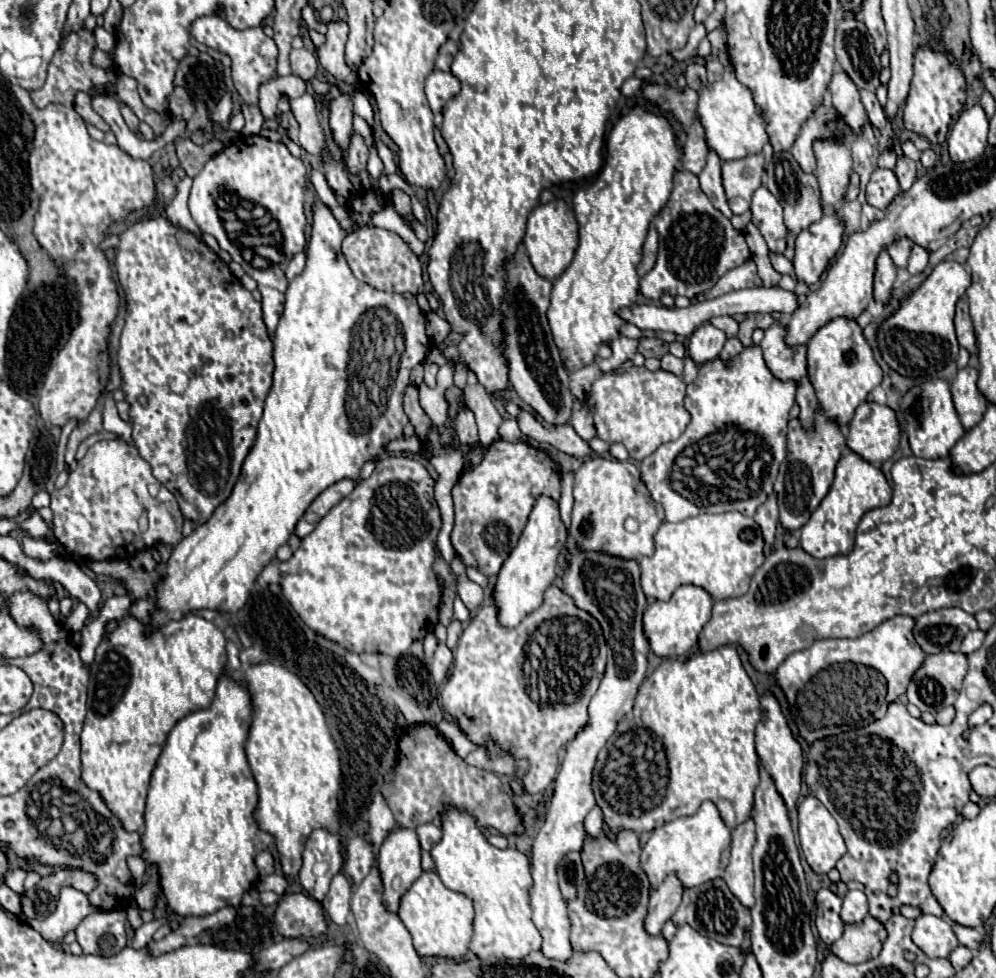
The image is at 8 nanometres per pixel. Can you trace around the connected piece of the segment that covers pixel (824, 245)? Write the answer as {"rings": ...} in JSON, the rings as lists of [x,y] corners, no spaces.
{"rings":[[[836,214],[822,216],[820,222],[802,230],[796,236],[796,256],[794,272],[798,280],[806,284],[816,284],[822,272],[828,268],[830,260],[842,246],[844,222]]]}

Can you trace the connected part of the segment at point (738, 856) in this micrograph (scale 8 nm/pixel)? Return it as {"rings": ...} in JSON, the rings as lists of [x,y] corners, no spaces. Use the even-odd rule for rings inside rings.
{"rings":[[[746,820],[732,830],[732,854],[724,872],[724,882],[744,908],[754,906],[754,874],[752,874],[752,846],[756,842],[754,820]]]}

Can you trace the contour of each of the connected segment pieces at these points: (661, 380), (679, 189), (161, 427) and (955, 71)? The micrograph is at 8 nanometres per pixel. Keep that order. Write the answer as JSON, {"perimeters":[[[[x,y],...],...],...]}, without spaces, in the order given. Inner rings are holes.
{"perimeters":[[[[632,366],[628,372],[624,374],[616,374],[616,372],[608,372],[604,376],[600,376],[594,384],[592,384],[592,392],[590,392],[590,412],[594,416],[594,424],[598,430],[598,438],[614,444],[620,442],[626,446],[630,458],[634,460],[644,460],[646,456],[650,456],[660,444],[672,442],[676,440],[688,426],[690,422],[690,414],[684,410],[684,394],[686,394],[686,384],[682,382],[682,378],[674,376],[672,372],[666,370],[648,370],[644,366],[636,368]]],[[[688,170],[674,174],[670,200],[654,218],[654,226],[660,234],[658,258],[654,268],[640,278],[640,294],[650,300],[658,300],[664,294],[694,298],[712,288],[722,274],[750,258],[744,234],[734,230],[730,220],[712,206],[700,190],[698,178]]],[[[162,216],[140,220],[120,234],[116,270],[128,298],[118,364],[126,402],[132,404],[134,446],[152,466],[152,474],[178,496],[184,518],[202,524],[230,496],[240,466],[256,440],[264,398],[272,386],[272,338],[262,322],[262,306],[234,278],[218,254]],[[142,394],[148,398],[146,406],[138,402]]],[[[922,46],[914,50],[914,78],[904,104],[904,128],[924,136],[930,144],[942,144],[946,140],[952,118],[966,104],[966,80],[960,64],[952,54],[938,50],[924,50]]]]}

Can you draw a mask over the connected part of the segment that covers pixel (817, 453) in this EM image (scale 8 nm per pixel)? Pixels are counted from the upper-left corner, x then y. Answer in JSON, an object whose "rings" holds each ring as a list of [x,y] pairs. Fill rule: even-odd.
{"rings":[[[816,410],[816,424],[812,432],[806,432],[800,426],[798,418],[790,420],[786,442],[788,442],[788,458],[780,466],[778,478],[774,482],[774,492],[780,508],[780,524],[786,530],[798,530],[808,522],[816,506],[828,494],[834,480],[834,468],[842,456],[842,450],[846,448],[846,442],[842,430],[832,420],[828,420],[820,410]]]}

